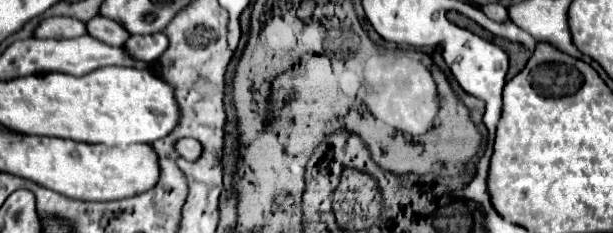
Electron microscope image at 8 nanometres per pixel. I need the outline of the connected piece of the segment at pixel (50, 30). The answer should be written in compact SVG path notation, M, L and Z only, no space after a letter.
M47 17L41 21L41 25L35 29L35 37L39 39L71 39L87 35L85 23L75 21L71 17Z

